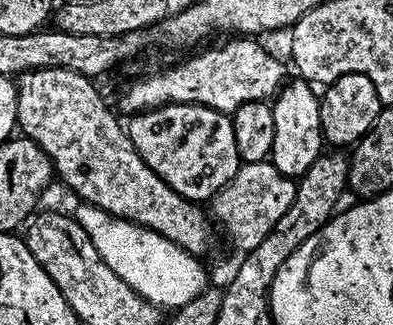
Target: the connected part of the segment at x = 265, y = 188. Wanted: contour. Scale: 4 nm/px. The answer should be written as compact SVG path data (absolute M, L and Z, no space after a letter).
M271 161L241 162L231 181L217 195L212 196L211 218L228 230L233 245L241 247L241 252L253 251L255 247L262 245L262 237L266 237L266 233L270 233L270 229L278 225L278 217L282 217L282 213L290 209L294 201L296 184L295 178L278 173L278 169Z

